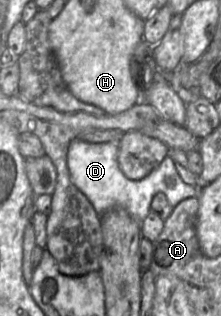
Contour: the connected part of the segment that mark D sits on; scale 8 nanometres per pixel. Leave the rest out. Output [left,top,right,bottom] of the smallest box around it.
[67,138,198,223]

